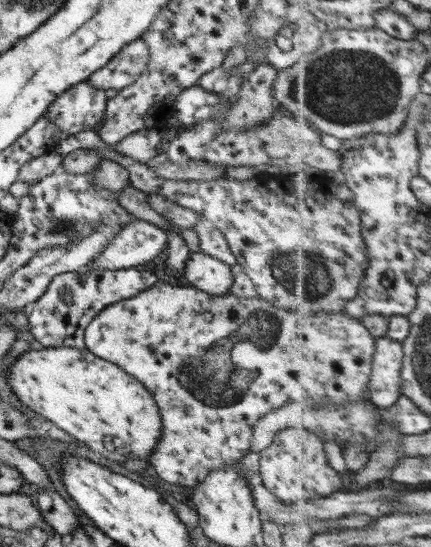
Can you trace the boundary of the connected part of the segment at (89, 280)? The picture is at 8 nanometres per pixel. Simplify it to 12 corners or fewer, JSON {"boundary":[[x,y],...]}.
{"boundary":[[150,271],[56,274],[27,307],[34,344],[85,349],[105,306],[150,288]]}

